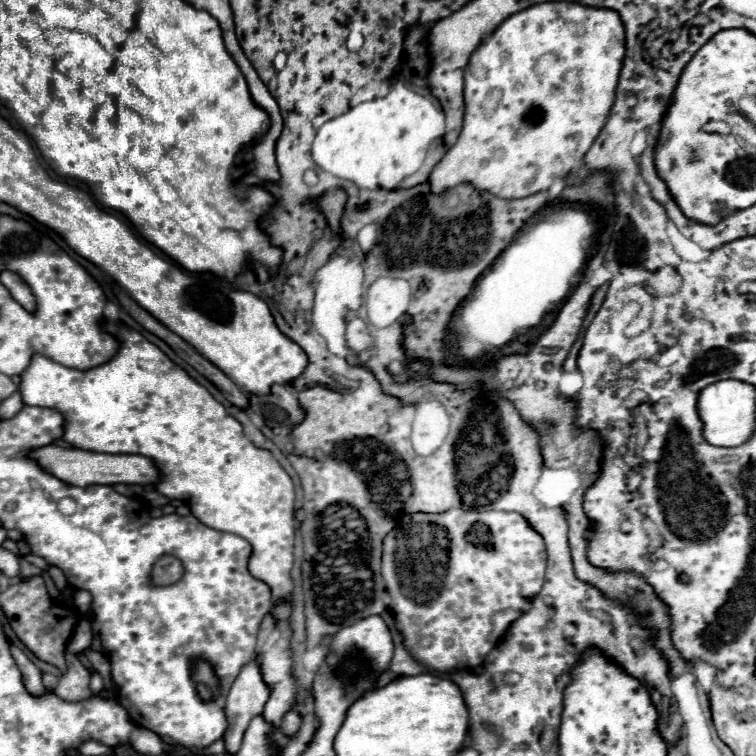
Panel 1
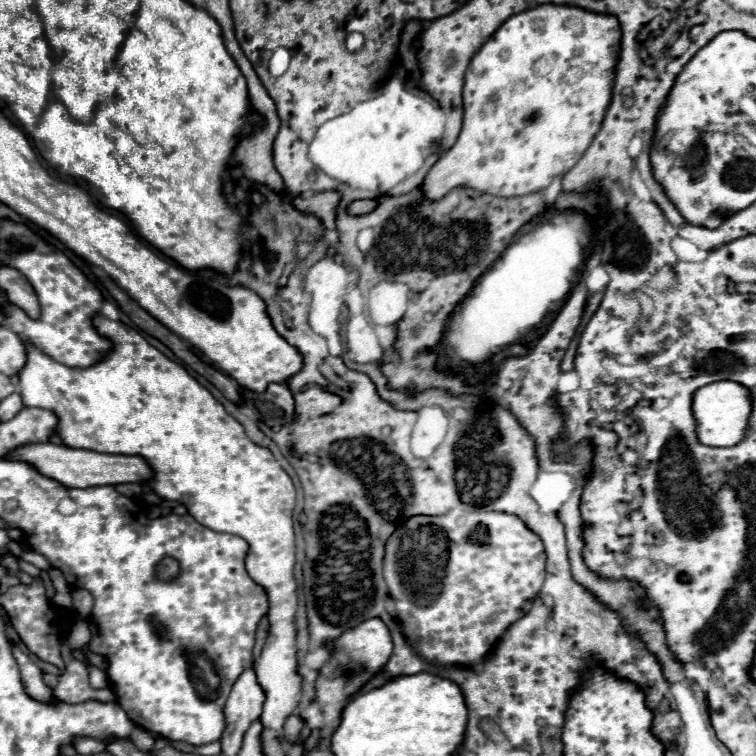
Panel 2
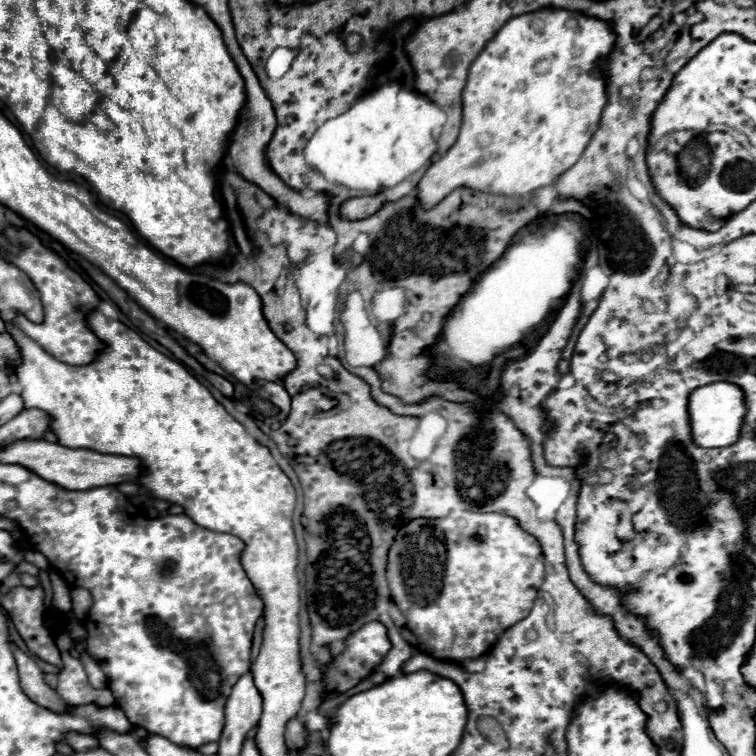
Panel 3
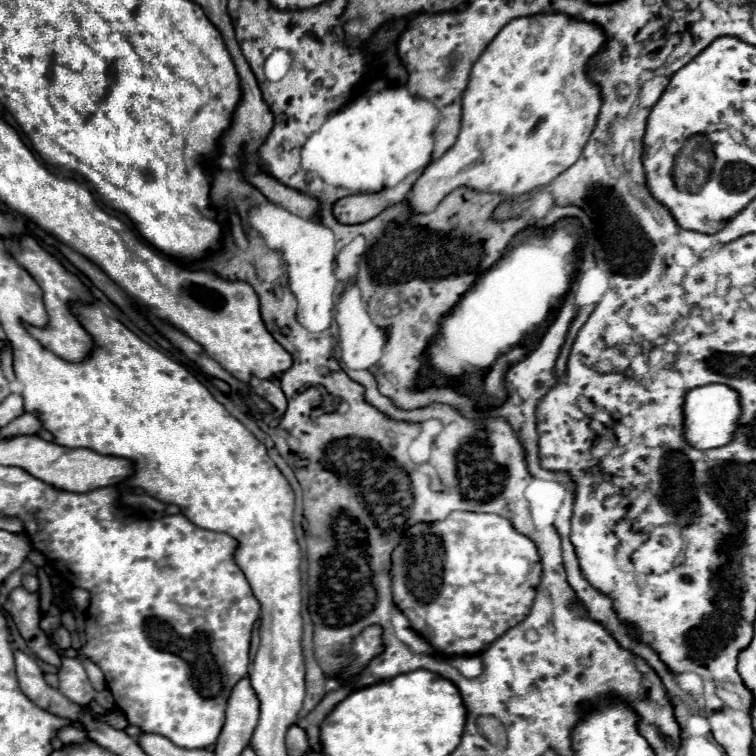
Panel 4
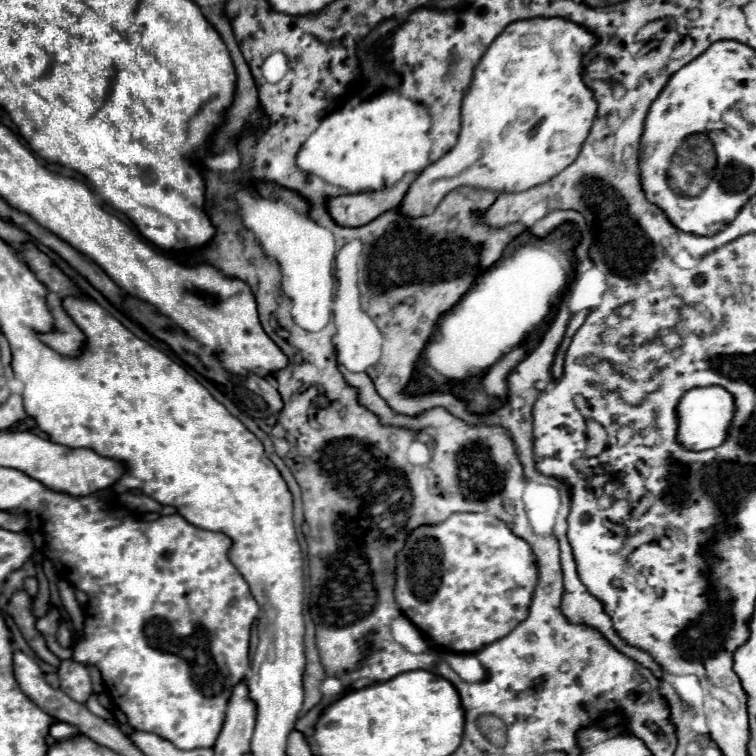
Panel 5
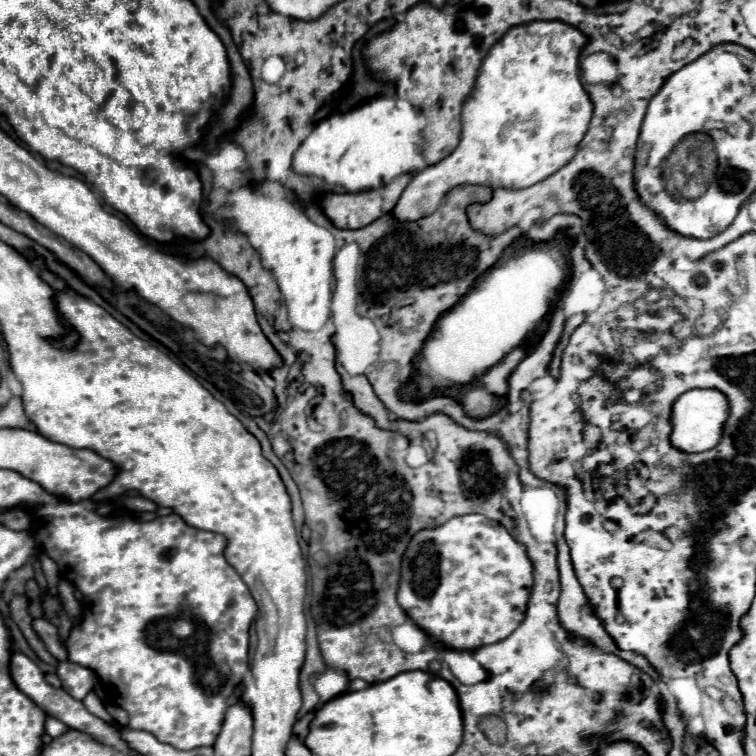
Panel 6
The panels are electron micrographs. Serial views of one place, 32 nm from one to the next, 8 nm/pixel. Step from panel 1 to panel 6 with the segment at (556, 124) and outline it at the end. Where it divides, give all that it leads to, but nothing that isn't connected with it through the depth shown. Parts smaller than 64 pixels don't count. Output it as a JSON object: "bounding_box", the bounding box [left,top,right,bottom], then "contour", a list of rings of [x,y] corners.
{"bounding_box":[390,20,592,224],"contour":[[[538,20],[532,24],[510,28],[504,38],[492,46],[480,66],[474,92],[470,94],[462,110],[462,138],[458,148],[440,164],[428,166],[418,172],[398,198],[390,216],[400,224],[416,222],[436,212],[446,192],[454,186],[486,184],[490,188],[526,188],[562,168],[574,156],[576,146],[582,140],[592,118],[592,102],[582,88],[578,70],[578,56],[584,44],[586,40],[580,30],[560,22]]]}

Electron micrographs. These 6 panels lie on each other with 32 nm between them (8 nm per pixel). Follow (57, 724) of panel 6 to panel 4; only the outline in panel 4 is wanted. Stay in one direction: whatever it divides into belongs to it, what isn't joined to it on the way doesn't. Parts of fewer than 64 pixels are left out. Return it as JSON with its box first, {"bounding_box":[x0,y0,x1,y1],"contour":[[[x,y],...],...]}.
{"bounding_box":[56,726,88,744],"contour":[[[62,726],[56,730],[56,738],[62,740],[64,744],[78,744],[80,740],[88,740],[88,736],[80,730],[80,728],[74,728],[74,726]]]}

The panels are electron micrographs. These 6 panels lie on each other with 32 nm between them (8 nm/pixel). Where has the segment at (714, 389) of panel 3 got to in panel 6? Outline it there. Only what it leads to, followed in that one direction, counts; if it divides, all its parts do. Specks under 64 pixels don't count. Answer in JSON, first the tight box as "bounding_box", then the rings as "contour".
{"bounding_box":[670,388,728,452],"contour":[[[714,388],[708,390],[688,390],[682,396],[676,398],[672,404],[672,414],[670,414],[670,444],[680,450],[680,452],[704,452],[710,450],[718,444],[720,432],[724,426],[724,420],[728,418],[728,400],[724,400],[722,392],[716,392]]]}

